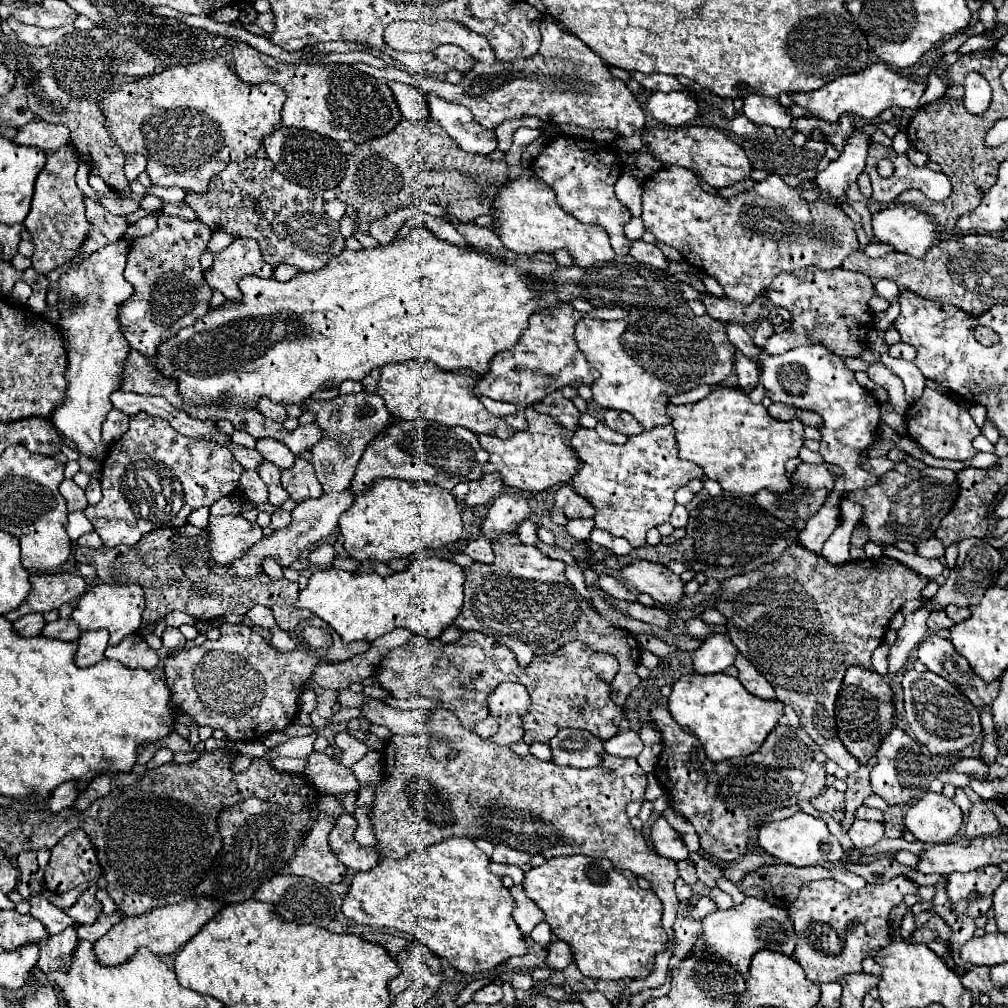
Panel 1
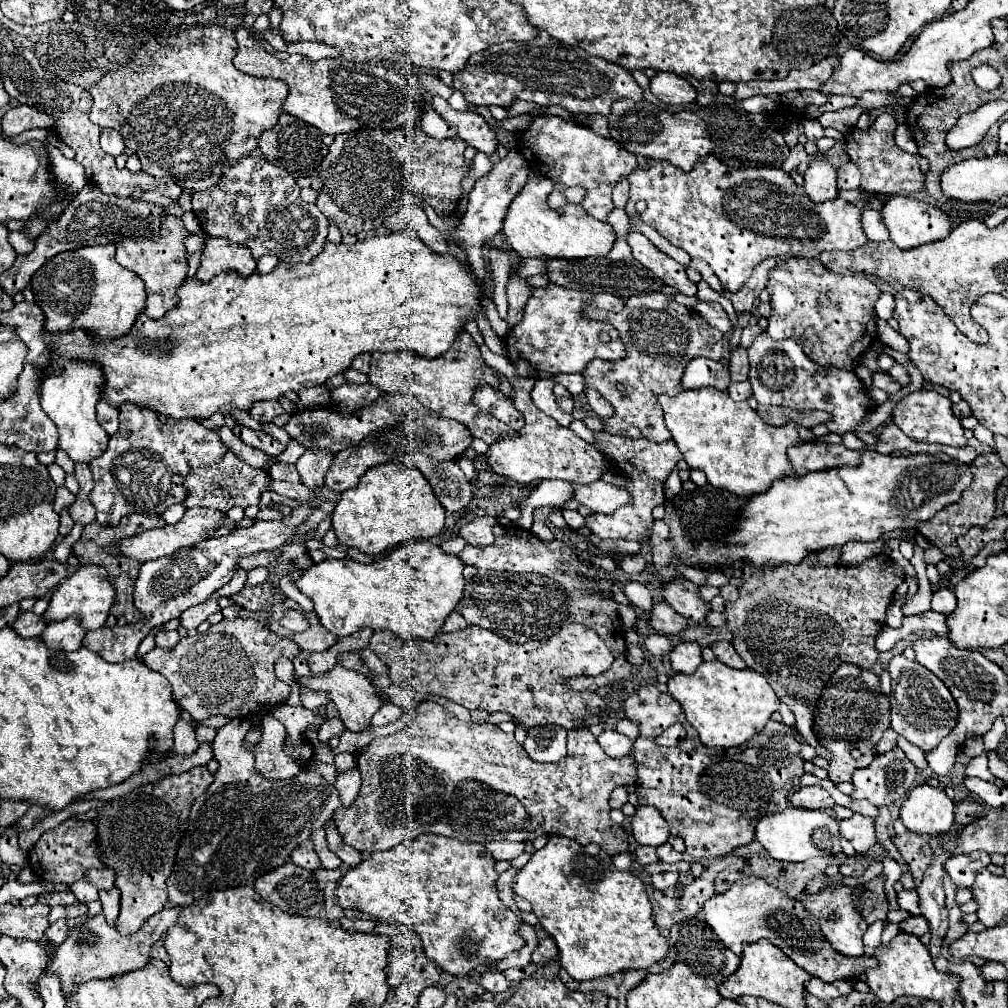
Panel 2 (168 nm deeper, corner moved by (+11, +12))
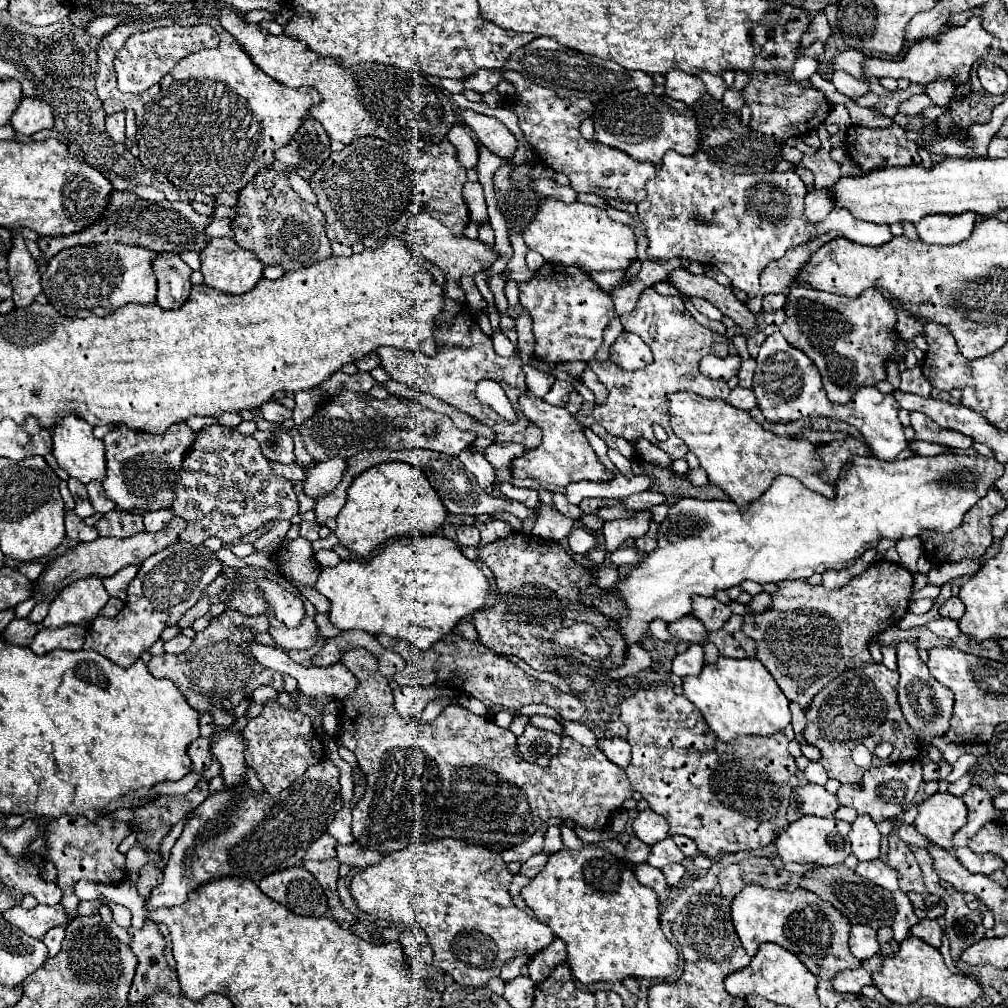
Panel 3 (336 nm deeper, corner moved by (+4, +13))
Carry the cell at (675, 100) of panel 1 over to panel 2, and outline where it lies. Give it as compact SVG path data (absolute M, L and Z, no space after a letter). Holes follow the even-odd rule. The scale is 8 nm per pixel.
M657 73L651 79L651 93L669 105L689 105L697 97L695 87L675 73Z

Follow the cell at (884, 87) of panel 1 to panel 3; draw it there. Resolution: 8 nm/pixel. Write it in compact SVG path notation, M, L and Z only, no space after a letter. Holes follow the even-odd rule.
M972 16L964 26L952 26L932 38L918 40L902 60L882 60L882 58L874 58L874 56L866 58L864 66L862 66L862 74L866 78L886 78L886 76L896 78L896 80L906 78L910 82L920 82L920 84L930 84L938 78L946 78L956 84L962 84L970 76L972 64L978 58L986 56L988 52L992 52L996 56L1004 54L1000 48L1000 40L984 30L982 18Z

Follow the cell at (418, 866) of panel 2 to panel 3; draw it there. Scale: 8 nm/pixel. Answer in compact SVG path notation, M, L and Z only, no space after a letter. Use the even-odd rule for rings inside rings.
M442 838L426 844L409 844L398 852L388 852L378 864L360 870L352 878L350 892L356 906L376 918L420 926L430 938L434 966L450 974L460 986L486 986L490 978L500 976L500 968L506 960L522 952L534 956L554 940L554 934L546 924L514 906L508 894L510 882L512 874L500 854L486 846Z

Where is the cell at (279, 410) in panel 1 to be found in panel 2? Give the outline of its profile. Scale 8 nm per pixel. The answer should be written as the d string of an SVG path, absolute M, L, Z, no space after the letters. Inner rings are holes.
M261 401L261 403L255 403L249 413L251 413L253 419L257 419L261 423L269 423L269 421L273 421L277 415L281 415L285 411L277 401Z

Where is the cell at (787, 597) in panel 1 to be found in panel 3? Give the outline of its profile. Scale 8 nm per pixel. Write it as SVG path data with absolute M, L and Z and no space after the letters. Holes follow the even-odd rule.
M880 558L860 576L854 576L838 590L812 586L808 580L782 580L772 594L772 604L764 612L744 616L742 632L756 642L756 658L770 670L784 696L804 710L812 698L848 668L872 662L868 642L882 630L898 624L908 610L912 574Z

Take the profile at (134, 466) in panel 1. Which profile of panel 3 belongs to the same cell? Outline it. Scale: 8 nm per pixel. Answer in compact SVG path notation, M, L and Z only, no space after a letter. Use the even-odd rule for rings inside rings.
M186 422L172 426L166 434L156 436L148 432L130 430L118 424L106 438L106 462L108 474L102 480L104 494L116 504L116 510L140 508L146 512L170 508L174 502L174 488L178 484L178 472L186 454L192 450L198 432L194 432Z

